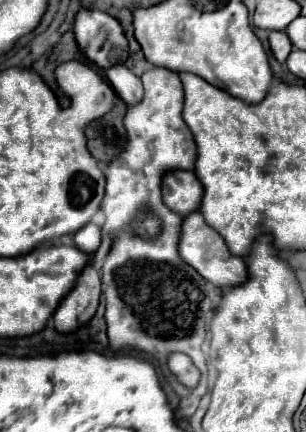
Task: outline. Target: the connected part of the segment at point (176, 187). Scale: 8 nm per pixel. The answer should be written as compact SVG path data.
M168 170L162 176L162 200L172 212L186 216L198 210L198 202L202 202L202 184L194 172Z

